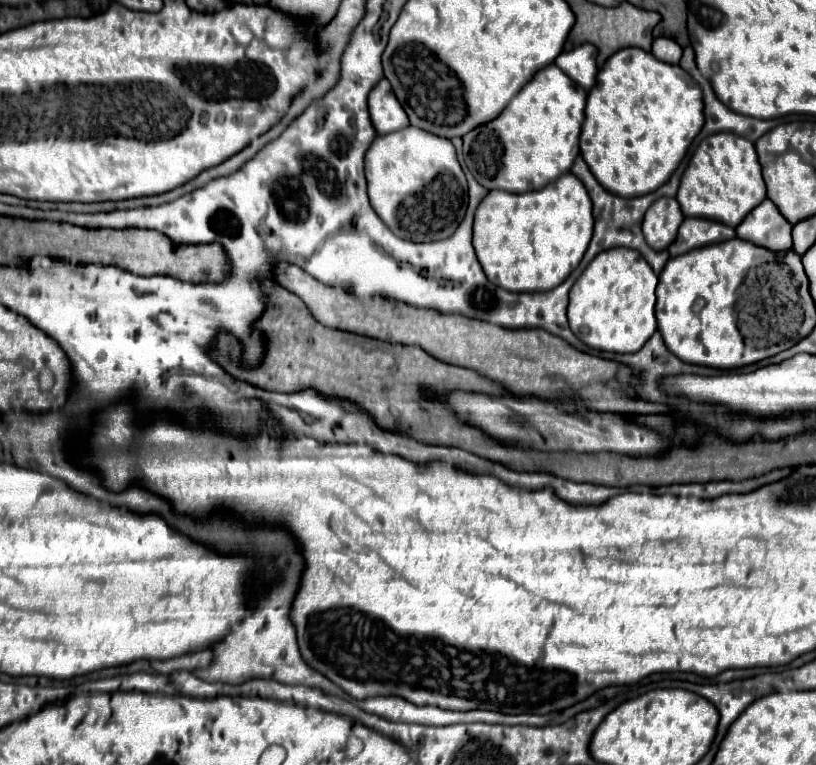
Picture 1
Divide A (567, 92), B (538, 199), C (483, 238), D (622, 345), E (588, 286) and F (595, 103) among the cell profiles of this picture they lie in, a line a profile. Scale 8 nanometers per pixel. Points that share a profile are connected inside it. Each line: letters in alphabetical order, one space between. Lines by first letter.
A
B C
D E
F

